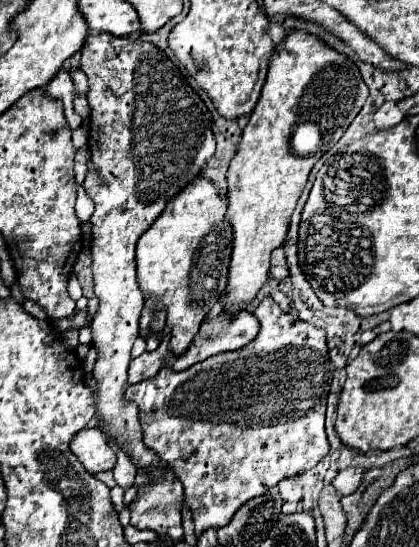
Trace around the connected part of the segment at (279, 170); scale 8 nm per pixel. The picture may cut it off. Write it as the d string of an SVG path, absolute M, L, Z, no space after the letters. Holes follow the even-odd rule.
M296 31L296 33L288 33L282 39L282 43L276 47L270 59L270 69L268 69L268 77L266 77L260 101L248 119L248 125L242 133L242 141L238 145L238 153L232 159L228 177L226 177L228 179L226 219L234 227L234 249L232 249L232 261L230 261L230 273L228 273L228 291L220 297L226 311L238 313L246 309L246 305L256 297L260 287L266 283L268 271L270 271L270 253L276 247L280 247L286 239L292 211L300 199L302 189L308 183L308 175L314 163L322 157L322 153L326 153L332 145L338 143L338 139L344 135L348 125L354 121L354 117L362 109L366 97L368 97L368 87L362 81L362 75L356 63L344 53L330 49L318 37ZM302 123L316 123L322 133L320 149L306 157L296 155L290 147L292 133Z

